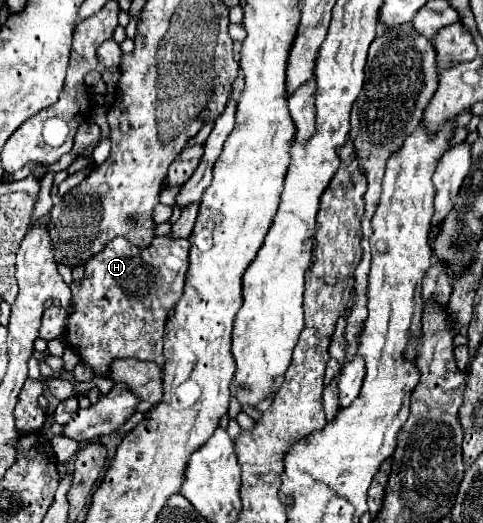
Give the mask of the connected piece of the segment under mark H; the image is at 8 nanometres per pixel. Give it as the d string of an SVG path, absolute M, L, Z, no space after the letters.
M170 234L156 236L148 248L138 248L126 238L114 238L110 240L110 244L106 244L102 252L94 254L84 264L84 278L70 282L72 312L66 320L64 342L72 350L76 350L86 366L92 368L94 376L106 378L106 372L110 372L110 360L118 358L150 360L158 366L164 364L164 320L174 310L174 304L178 304L178 296L182 296L188 268L188 252L190 242L186 238L174 238Z

